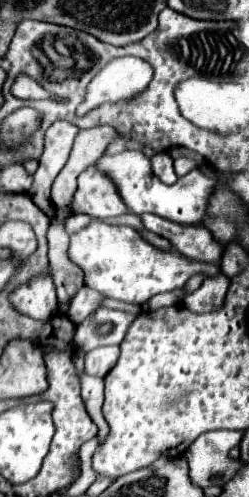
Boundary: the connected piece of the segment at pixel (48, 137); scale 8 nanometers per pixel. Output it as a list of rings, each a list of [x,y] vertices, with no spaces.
[[[57,121],[53,123],[47,133],[45,133],[45,145],[43,145],[43,153],[39,157],[39,167],[35,171],[35,183],[29,191],[31,199],[47,213],[47,209],[51,207],[49,201],[49,187],[53,183],[53,179],[57,177],[57,173],[63,169],[73,139],[79,133],[79,127],[69,123],[69,121]]]

